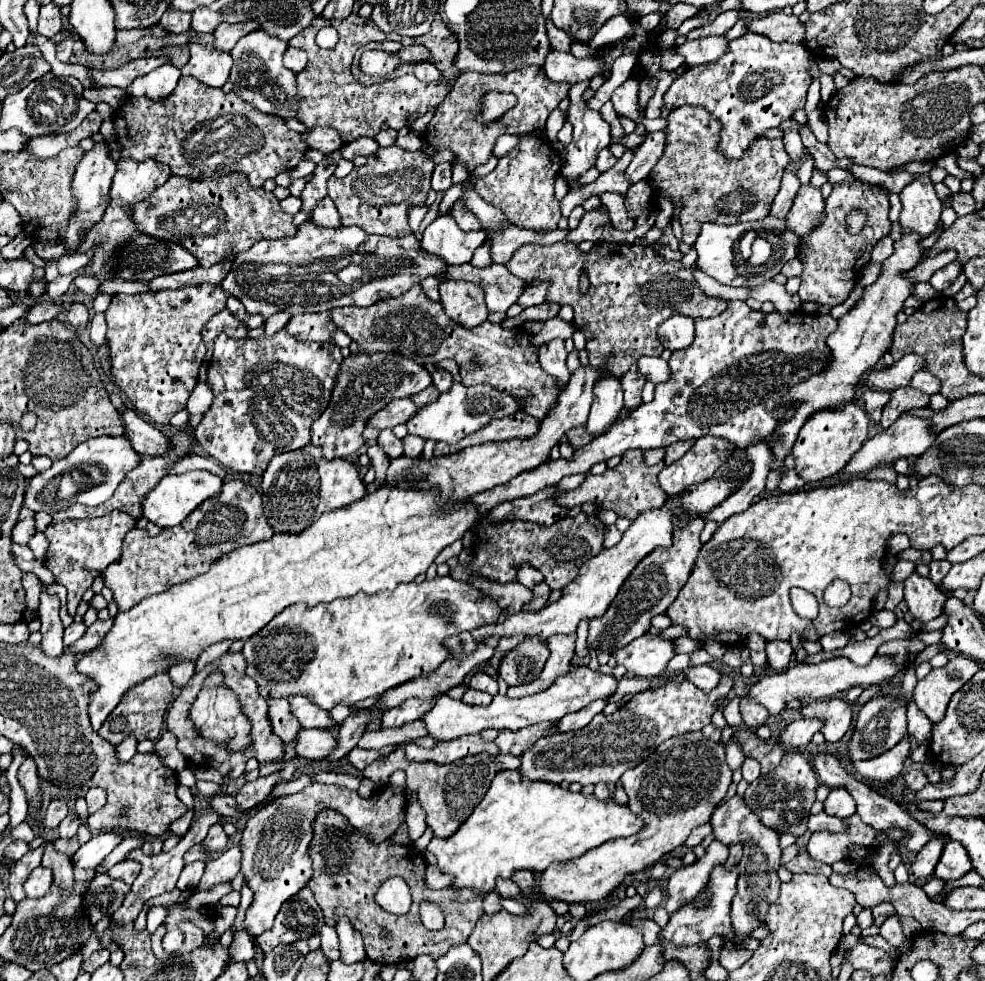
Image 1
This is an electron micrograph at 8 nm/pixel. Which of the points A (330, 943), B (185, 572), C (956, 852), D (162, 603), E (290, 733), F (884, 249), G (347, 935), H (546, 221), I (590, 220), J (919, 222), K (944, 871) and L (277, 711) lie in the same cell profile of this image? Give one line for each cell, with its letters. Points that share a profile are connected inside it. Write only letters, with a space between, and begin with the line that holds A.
A
B
C K
D
E L
F
G
H
I
J

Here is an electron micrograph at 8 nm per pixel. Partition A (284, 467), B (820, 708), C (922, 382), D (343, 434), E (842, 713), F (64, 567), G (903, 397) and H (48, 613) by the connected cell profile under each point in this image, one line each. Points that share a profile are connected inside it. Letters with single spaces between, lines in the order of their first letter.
A
B E
C
D
F
G
H

